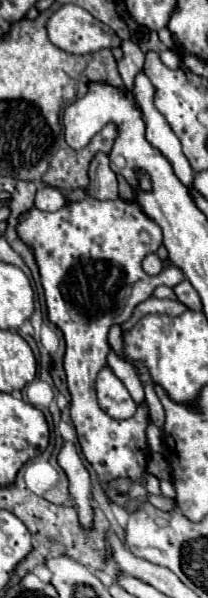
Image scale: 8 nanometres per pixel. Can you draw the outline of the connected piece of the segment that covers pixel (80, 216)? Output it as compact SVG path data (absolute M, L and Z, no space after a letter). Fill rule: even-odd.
M85 197L83 201L67 203L53 213L31 209L27 215L21 215L17 233L35 251L49 319L65 335L65 371L71 393L71 419L77 429L83 455L93 465L101 483L117 477L143 481L147 469L147 405L139 405L131 419L115 421L97 403L95 377L107 365L109 327L113 323L125 323L135 305L149 299L155 287L175 287L185 279L182 271L174 265L164 268L157 276L147 275L141 269L143 257L161 247L161 227L143 213L135 199L97 201L93 197Z

